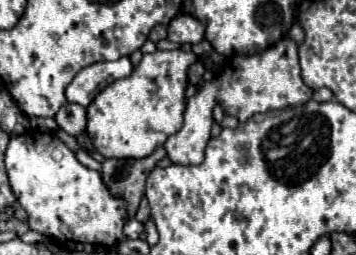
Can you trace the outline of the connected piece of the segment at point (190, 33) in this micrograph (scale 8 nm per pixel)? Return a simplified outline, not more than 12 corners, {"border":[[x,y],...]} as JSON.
{"border":[[193,16],[173,18],[169,40],[199,44],[205,26]]}

